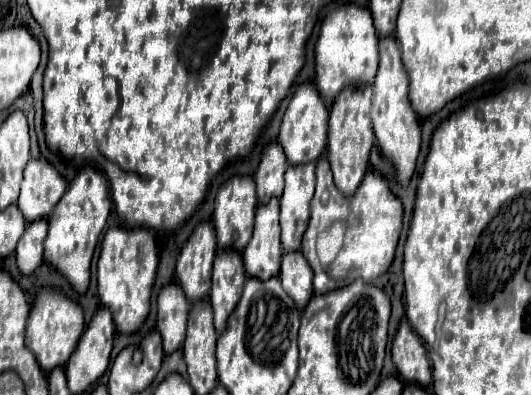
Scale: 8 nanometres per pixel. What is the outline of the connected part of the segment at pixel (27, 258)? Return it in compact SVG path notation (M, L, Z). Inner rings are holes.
M37 220L27 224L23 238L17 246L17 266L23 276L31 276L43 264L43 240L47 236L47 222Z

